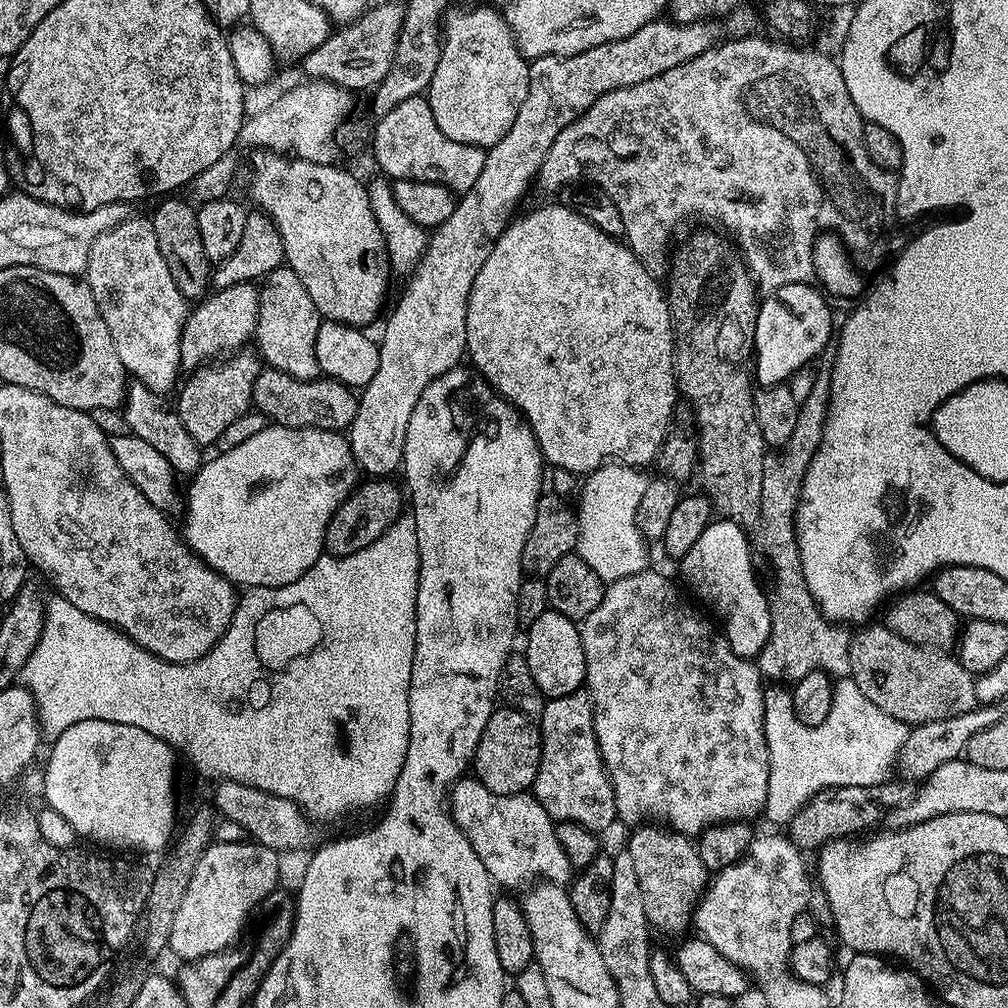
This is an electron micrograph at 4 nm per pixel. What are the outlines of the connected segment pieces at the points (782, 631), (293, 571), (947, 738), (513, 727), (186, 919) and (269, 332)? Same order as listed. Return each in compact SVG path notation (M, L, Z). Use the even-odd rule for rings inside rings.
M829 346L820 351L818 357L819 371L814 378L814 386L810 386L810 394L799 401L800 413L794 425L794 434L784 443L777 460L765 459L762 474L762 498L760 499L760 544L764 547L764 556L772 567L772 576L776 579L776 589L770 592L772 625L770 638L766 646L762 646L758 657L761 677L772 682L795 682L811 672L827 672L833 678L844 678L850 673L850 639L845 629L831 623L824 632L808 632L808 624L816 624L819 612L812 600L810 590L806 586L806 578L802 578L802 558L798 552L796 541L796 505L800 499L800 488L804 485L804 475L810 466L812 456L822 438L824 423L828 417L830 402L830 382L832 367L836 361L836 349Z
M272 424L258 430L254 438L205 459L191 477L188 488L188 509L184 512L182 535L185 544L208 567L232 581L233 585L249 588L286 586L325 551L324 535L330 518L358 483L356 459L348 445L347 435L325 428L287 428Z
M1003 703L980 704L966 714L954 714L954 718L938 718L934 722L915 725L909 731L900 751L899 775L909 782L922 782L927 776L934 774L934 770L938 770L938 766L942 766L943 763L961 759L970 738L974 738L978 730L986 730L986 726L994 726L994 722L998 722L998 718L1006 714L1004 707Z
M511 706L497 707L482 730L482 738L476 747L474 761L475 779L499 796L518 796L527 793L538 774L542 758L540 726L533 717L522 714Z
M255 842L209 844L198 866L194 866L186 886L186 898L182 898L178 914L174 914L174 926L168 939L170 952L187 962L233 947L241 939L257 906L277 891L280 860L276 856L279 856L277 849Z
M281 266L259 281L258 291L260 297L254 344L257 344L255 347L261 361L269 368L282 370L282 374L290 374L290 378L317 379L321 371L316 357L316 339L322 317L314 302L310 302L306 286L302 286L292 268Z

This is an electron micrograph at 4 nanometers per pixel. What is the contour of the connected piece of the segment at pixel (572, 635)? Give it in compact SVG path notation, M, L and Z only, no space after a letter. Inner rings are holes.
M547 610L526 629L526 635L528 635L526 649L528 665L530 674L534 674L534 682L538 682L538 690L542 690L546 698L581 691L586 658L582 650L582 638L577 621Z

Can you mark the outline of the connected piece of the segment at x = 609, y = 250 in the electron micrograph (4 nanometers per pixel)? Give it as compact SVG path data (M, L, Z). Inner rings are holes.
M567 203L564 204L544 204L541 208L536 208L533 212L528 212L525 216L520 216L511 221L505 227L496 240L490 245L490 251L486 262L482 262L482 270L478 270L478 278L474 278L474 286L470 290L470 298L466 306L466 356L470 361L471 367L475 369L479 375L483 376L484 381L488 383L496 393L503 396L517 412L523 416L524 421L532 427L534 438L540 447L540 453L549 465L552 464L556 468L561 468L564 472L581 472L587 474L593 472L596 468L600 468L605 462L615 462L617 464L634 464L637 466L648 466L648 464L657 459L660 455L660 447L666 438L669 428L672 426L672 412L676 409L678 403L678 385L676 383L676 362L674 359L674 337L672 334L672 311L668 309L668 297L665 289L662 287L661 281L648 271L648 267L643 264L628 247L623 239L611 236L610 234L602 234L602 230L598 230L598 226L594 226L590 222L586 222L586 218L582 218Z

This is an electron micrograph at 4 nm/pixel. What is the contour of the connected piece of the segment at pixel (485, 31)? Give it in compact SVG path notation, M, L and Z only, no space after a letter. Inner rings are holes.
M476 4L473 8L449 8L442 21L438 66L426 93L438 130L442 130L446 138L454 138L454 142L473 144L485 150L494 147L506 130L514 126L514 118L518 118L518 110L522 110L522 102L526 102L526 90L530 86L528 66L529 61L518 50L510 26L499 11L495 12L484 4Z

